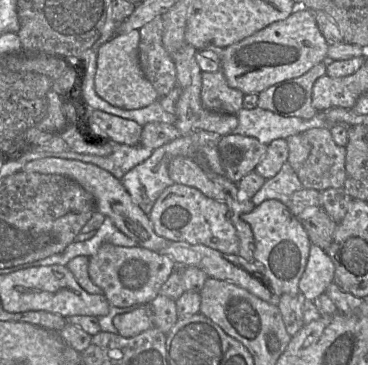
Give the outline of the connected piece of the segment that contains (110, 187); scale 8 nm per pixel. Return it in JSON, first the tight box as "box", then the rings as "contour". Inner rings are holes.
{"box":[23,158,170,252],"contour":[[[42,158],[27,163],[23,170],[42,174],[59,174],[79,183],[86,191],[91,193],[96,201],[96,209],[105,216],[110,217],[117,228],[138,243],[138,246],[154,252],[160,252],[170,240],[159,236],[153,229],[149,216],[133,201],[131,195],[124,187],[121,179],[117,179],[107,170],[74,159]]]}

